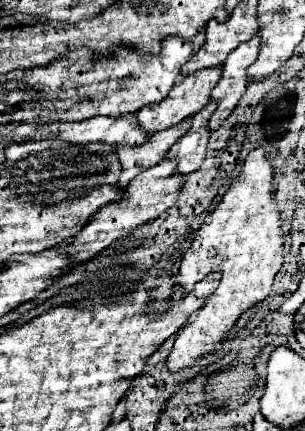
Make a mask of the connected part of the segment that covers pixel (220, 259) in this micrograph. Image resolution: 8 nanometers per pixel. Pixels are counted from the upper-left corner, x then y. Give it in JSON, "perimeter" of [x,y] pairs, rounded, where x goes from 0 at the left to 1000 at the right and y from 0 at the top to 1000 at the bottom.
{"perimeter":[[[862,343],[816,353],[790,408],[757,427],[731,455],[718,483],[679,497],[679,515],[659,524],[652,548],[607,585],[580,640],[593,682],[633,677],[639,659],[679,645],[692,631],[725,631],[725,659],[685,701],[620,738],[567,798],[567,821],[548,831],[554,863],[587,863],[639,849],[646,831],[705,821],[725,812],[725,794],[751,784],[784,733],[889,687],[895,645],[928,613],[928,548],[921,497],[895,455],[895,390]]]}

